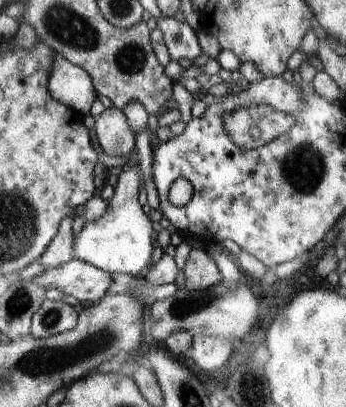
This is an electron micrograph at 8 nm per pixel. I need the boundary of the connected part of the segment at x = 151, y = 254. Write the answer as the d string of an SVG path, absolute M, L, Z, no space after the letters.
M134 164L120 169L108 211L99 220L86 222L81 231L73 235L73 259L92 264L109 274L128 273L136 277L145 272L160 255L152 239L152 231L158 227L142 210L143 179L140 168Z

